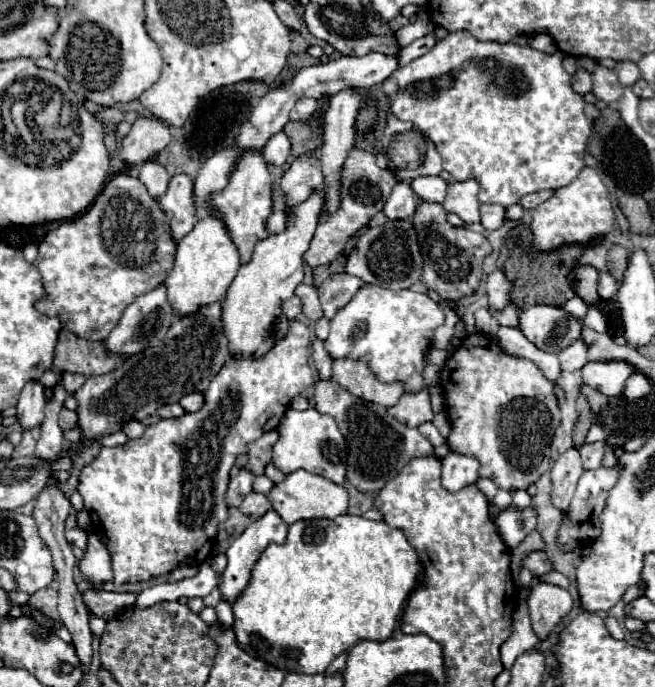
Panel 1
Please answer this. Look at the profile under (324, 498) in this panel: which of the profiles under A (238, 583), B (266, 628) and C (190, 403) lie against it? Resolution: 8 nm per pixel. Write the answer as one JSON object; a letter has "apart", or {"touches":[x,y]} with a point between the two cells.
{"A":{"touches":[279,516]},"B":{"touches":[317,518]},"C":"apart"}

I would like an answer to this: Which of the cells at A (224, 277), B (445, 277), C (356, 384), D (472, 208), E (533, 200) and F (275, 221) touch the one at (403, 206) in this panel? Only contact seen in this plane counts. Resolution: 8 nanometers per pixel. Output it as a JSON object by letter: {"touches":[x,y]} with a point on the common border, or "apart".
{"A":"apart","B":{"touches":[415,208]},"C":"apart","D":"apart","E":"apart","F":"apart"}

